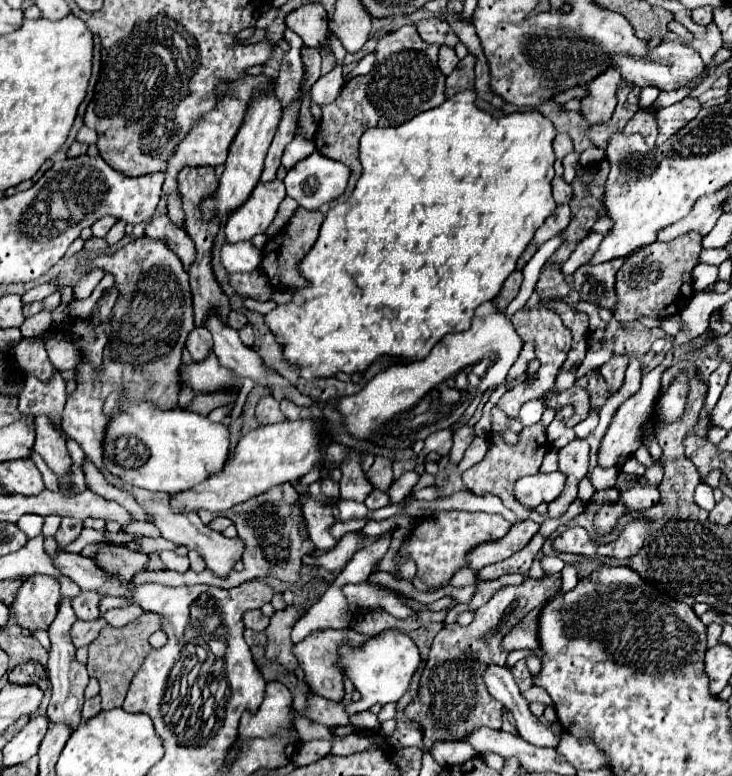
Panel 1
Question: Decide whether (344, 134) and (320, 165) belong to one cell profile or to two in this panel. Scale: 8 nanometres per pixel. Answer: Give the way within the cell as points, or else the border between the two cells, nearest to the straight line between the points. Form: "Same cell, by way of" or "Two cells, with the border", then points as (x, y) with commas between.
Two cells, with the border (316, 151), (328, 158), (337, 159), (337, 161), (342, 162), (342, 164), (345, 164), (350, 169), (349, 184), (346, 191), (332, 203)

